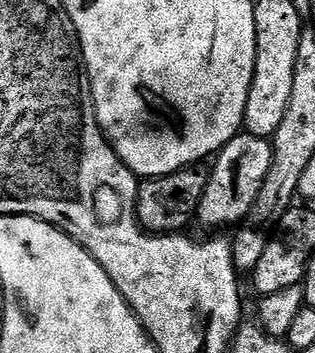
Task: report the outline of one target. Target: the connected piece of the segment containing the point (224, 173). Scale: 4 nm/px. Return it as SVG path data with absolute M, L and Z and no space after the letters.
M246 131L240 132L214 158L215 171L213 169L210 172L205 195L199 204L198 224L215 229L211 231L222 230L219 229L222 225L238 226L249 215L253 203L257 203L274 159L275 150L268 138L255 137Z

